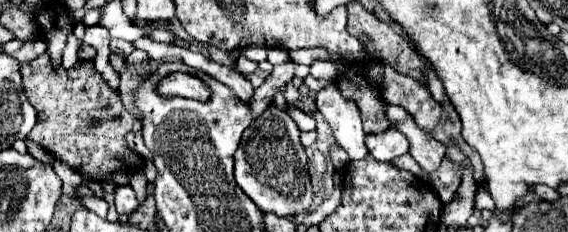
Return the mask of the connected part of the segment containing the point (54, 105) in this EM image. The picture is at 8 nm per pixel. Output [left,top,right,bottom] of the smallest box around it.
[20,53,144,182]

